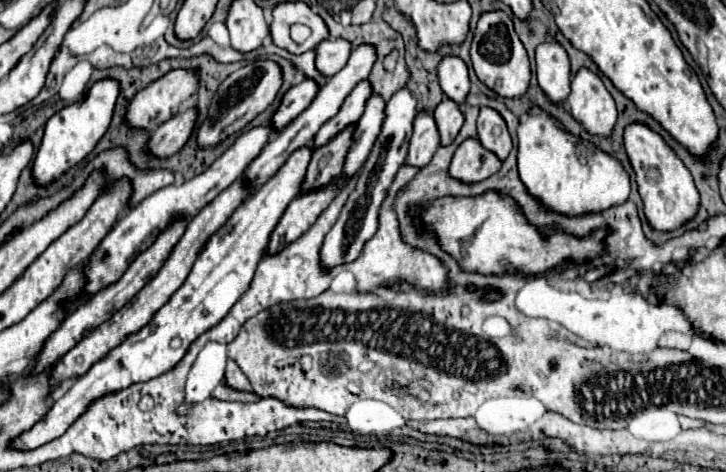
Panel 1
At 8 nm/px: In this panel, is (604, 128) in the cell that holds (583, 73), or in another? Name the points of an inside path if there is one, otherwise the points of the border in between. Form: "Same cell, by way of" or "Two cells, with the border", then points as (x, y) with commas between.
Same cell, by way of (597, 126)

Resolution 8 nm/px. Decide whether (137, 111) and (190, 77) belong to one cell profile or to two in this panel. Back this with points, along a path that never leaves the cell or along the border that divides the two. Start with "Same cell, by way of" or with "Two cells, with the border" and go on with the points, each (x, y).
Same cell, by way of (164, 96)

